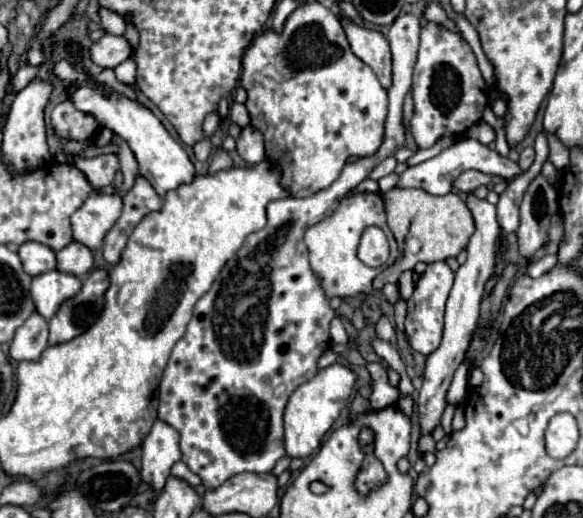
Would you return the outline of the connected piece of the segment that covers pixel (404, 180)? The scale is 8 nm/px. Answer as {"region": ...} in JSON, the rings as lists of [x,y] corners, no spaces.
{"region":[[[460,138],[456,140],[450,148],[444,148],[438,156],[418,164],[418,166],[410,166],[406,168],[406,172],[400,174],[400,182],[398,186],[400,188],[422,188],[430,194],[448,194],[452,188],[452,182],[466,170],[478,170],[478,172],[484,172],[484,174],[496,174],[496,176],[502,176],[502,178],[514,178],[518,174],[522,174],[522,170],[516,166],[516,162],[512,162],[510,158],[504,158],[500,156],[496,150],[488,148],[486,144],[474,140],[474,138]]]}

